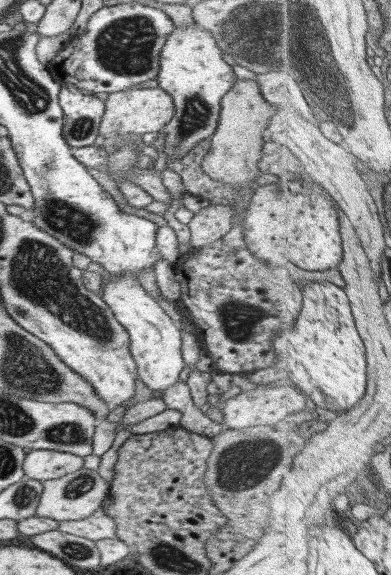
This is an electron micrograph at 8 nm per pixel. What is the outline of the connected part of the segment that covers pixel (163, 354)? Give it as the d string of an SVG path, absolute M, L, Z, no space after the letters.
M129 273L112 275L114 280L104 287L103 300L110 306L115 319L128 332L130 351L137 363L137 377L152 391L166 392L180 377L185 361L181 354L181 328L174 322L152 296Z

